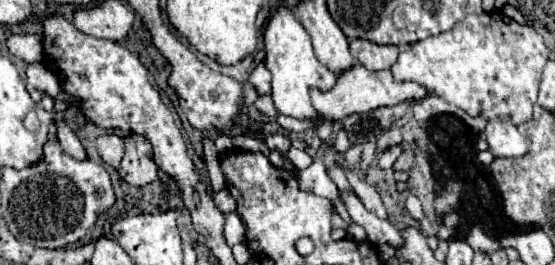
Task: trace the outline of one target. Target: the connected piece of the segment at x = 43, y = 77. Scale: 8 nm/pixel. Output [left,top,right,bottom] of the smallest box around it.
[26,65,60,97]

